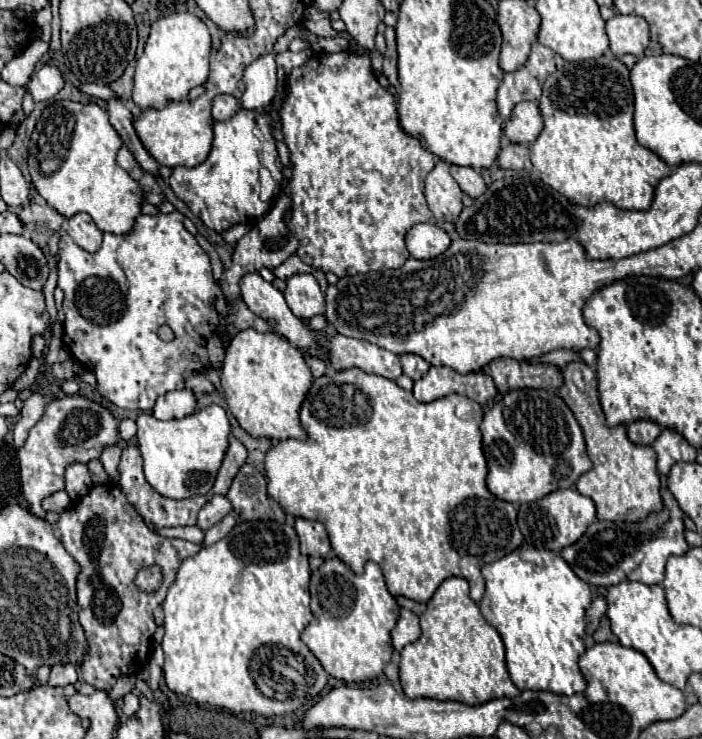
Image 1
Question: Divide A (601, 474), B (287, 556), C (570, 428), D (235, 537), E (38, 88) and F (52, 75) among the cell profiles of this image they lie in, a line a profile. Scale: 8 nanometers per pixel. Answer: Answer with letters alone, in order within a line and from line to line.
A
B D
C
E F

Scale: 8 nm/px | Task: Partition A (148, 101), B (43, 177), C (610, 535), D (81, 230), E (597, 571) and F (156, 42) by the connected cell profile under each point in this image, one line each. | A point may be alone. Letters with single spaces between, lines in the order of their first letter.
A F
B
C E
D

